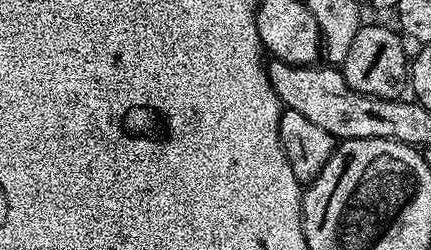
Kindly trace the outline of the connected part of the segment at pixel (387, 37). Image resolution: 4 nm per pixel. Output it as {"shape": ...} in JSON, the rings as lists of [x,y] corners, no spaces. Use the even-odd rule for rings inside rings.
{"shape":[[[362,23],[351,45],[351,50],[347,53],[347,58],[339,65],[339,71],[345,75],[347,86],[359,90],[365,96],[374,96],[384,100],[398,99],[404,93],[401,92],[404,88],[406,91],[407,81],[411,76],[411,64],[407,56],[405,60],[405,48],[401,45],[401,40],[403,41],[402,33],[396,27],[393,28],[388,28],[385,24]]]}

